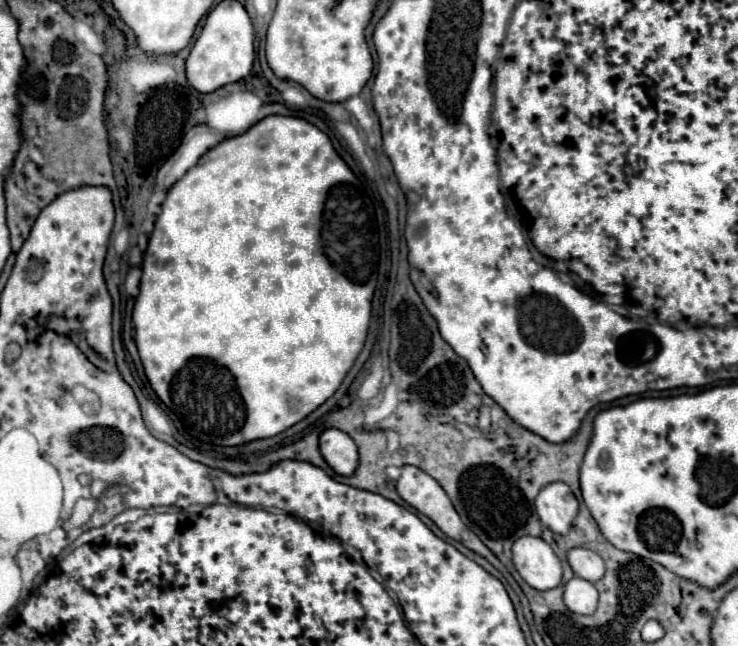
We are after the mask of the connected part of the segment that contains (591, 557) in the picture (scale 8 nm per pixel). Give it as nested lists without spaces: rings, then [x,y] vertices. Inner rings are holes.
[[[582,547],[570,549],[568,551],[568,563],[570,563],[574,575],[578,575],[586,581],[596,583],[598,579],[604,577],[604,561],[600,559],[600,555],[596,555],[590,549],[582,549]]]

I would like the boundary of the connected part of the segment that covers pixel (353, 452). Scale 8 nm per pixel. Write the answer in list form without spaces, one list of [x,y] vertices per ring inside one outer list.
[[[326,429],[320,435],[320,453],[338,475],[352,475],[358,467],[356,443],[340,429]]]

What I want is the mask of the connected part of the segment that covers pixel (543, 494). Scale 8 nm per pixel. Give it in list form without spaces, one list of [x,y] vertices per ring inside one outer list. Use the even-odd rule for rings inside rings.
[[[550,483],[538,493],[536,511],[554,533],[566,533],[578,513],[578,501],[566,483]]]

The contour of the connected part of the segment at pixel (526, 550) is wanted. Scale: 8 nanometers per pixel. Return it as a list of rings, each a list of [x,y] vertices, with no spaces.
[[[520,537],[512,545],[512,561],[520,577],[538,591],[548,591],[562,581],[562,563],[552,547],[538,537]]]

